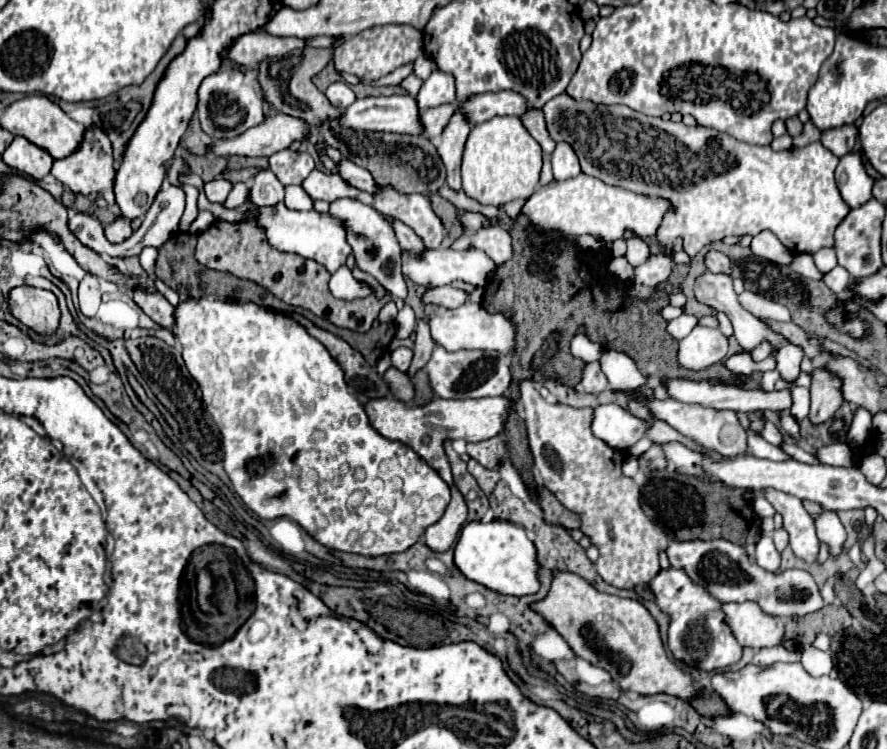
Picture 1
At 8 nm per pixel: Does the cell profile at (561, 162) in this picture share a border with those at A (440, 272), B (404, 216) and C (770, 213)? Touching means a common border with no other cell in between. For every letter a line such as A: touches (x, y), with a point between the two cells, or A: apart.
A: apart
B: apart
C: touches (574, 151)

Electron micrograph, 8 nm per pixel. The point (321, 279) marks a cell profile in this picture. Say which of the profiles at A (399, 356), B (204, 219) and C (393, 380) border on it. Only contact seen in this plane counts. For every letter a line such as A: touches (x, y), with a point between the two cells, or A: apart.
A: apart
B: touches (207, 227)
C: apart

